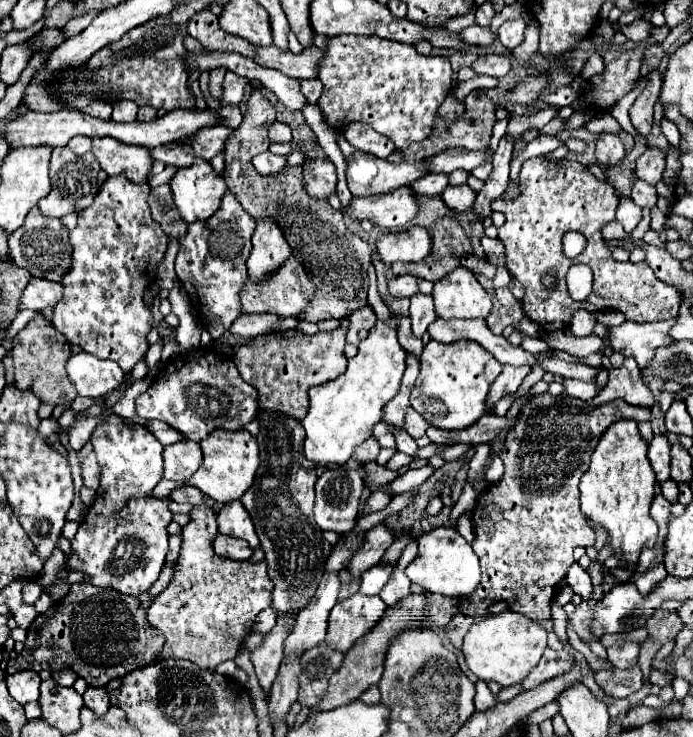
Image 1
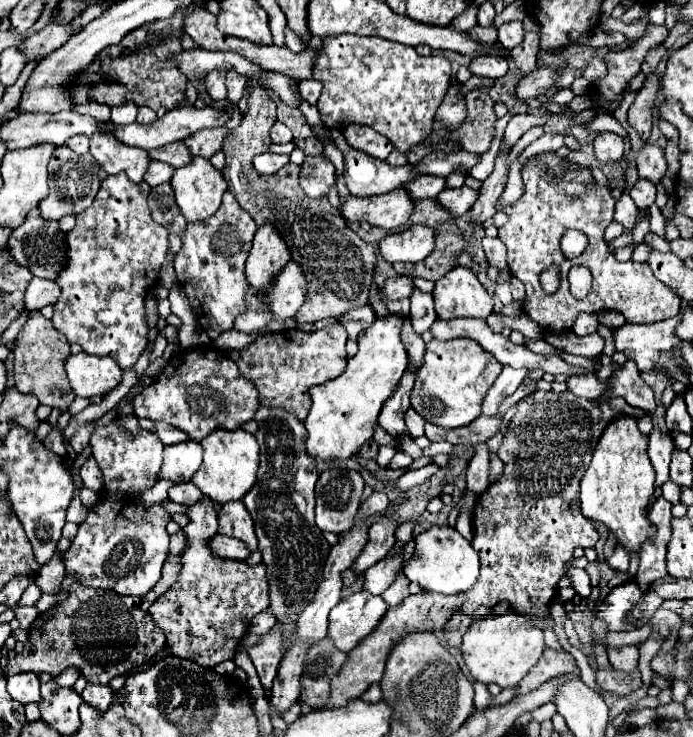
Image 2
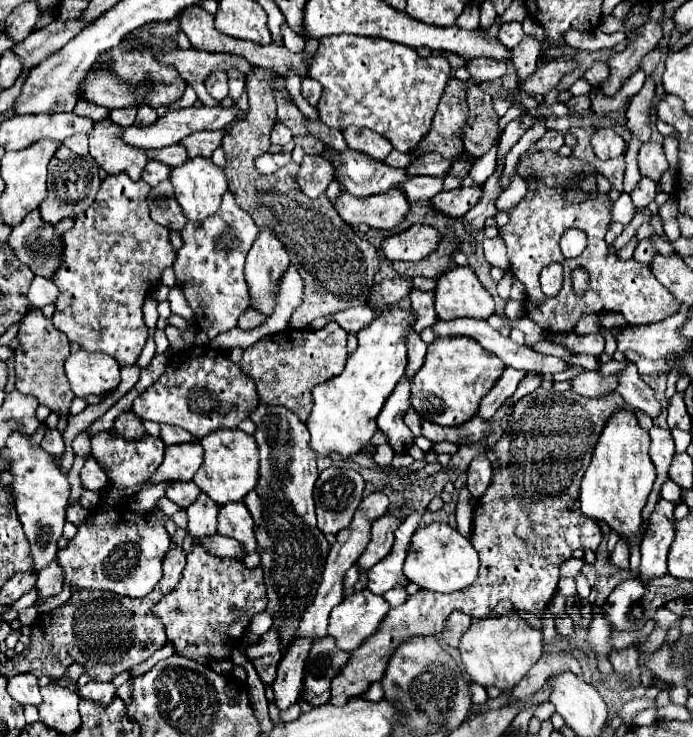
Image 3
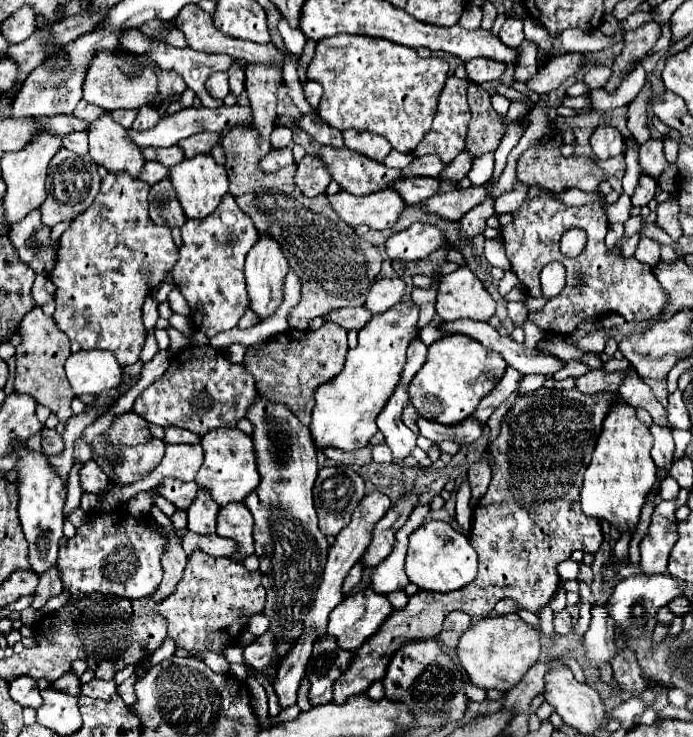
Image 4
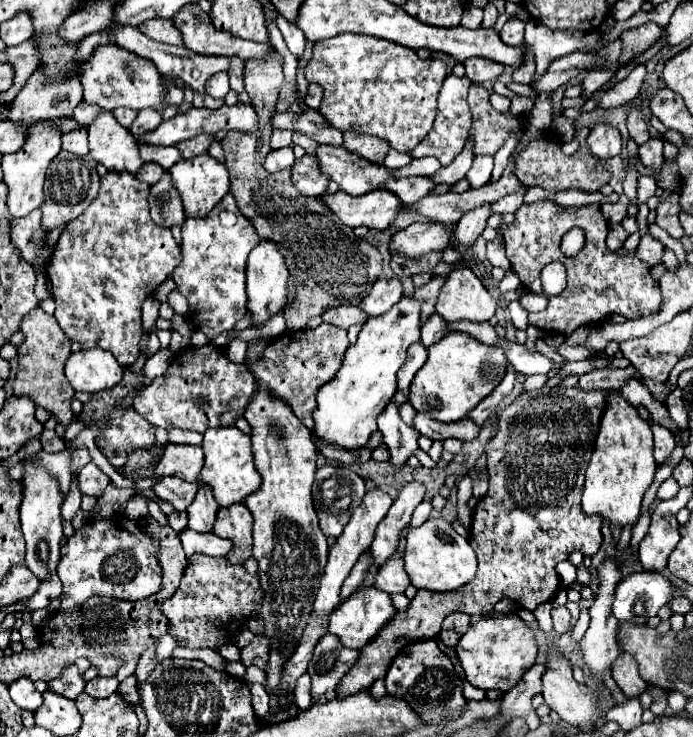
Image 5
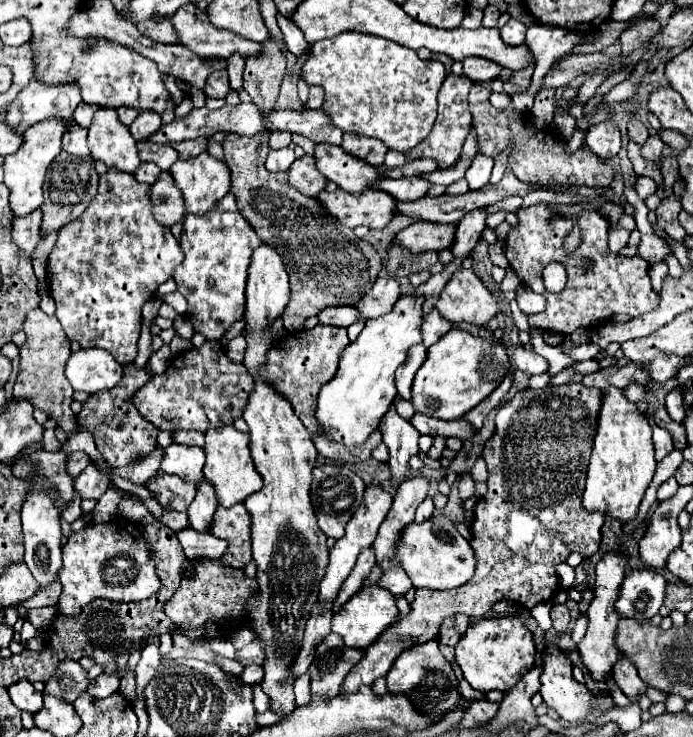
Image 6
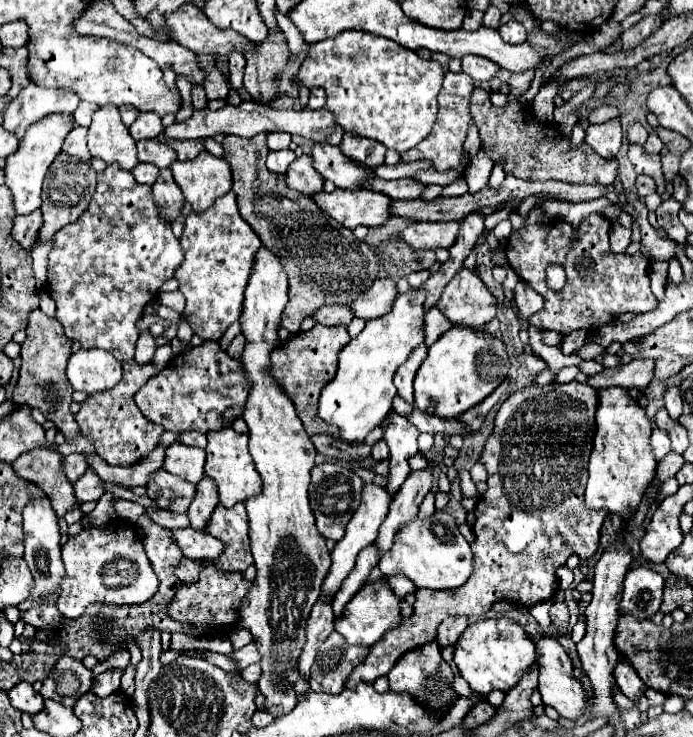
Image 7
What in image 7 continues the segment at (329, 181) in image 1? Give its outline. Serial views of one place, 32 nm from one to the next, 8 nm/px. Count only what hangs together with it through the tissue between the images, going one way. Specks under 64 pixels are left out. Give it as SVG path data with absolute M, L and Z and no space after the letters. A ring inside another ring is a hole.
M302 156L290 164L290 168L286 172L286 184L288 184L288 188L298 190L306 196L306 194L320 192L324 186L324 178L314 170L312 158Z

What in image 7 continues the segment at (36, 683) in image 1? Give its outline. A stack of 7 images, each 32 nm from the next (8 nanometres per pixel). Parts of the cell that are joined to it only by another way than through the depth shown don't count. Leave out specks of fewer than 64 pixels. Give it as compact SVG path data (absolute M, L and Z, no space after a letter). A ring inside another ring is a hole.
M28 682L16 684L16 686L8 692L8 696L10 696L10 704L12 704L14 708L18 708L20 712L26 712L26 714L30 714L30 716L38 714L38 712L44 708L42 696L40 696Z

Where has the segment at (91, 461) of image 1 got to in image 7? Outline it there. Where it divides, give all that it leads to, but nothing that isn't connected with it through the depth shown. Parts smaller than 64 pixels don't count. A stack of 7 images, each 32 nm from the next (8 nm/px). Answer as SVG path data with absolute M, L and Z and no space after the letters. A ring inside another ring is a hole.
M88 470L76 484L74 484L74 494L78 502L90 502L90 500L100 500L104 494L104 480L100 480L92 470Z

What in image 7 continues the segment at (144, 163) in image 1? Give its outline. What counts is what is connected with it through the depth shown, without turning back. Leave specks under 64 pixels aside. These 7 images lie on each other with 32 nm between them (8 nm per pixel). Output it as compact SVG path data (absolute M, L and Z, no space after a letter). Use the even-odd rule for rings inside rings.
M100 106L88 128L88 148L92 156L102 158L106 164L118 162L120 168L132 170L138 164L136 142L120 120L118 106Z

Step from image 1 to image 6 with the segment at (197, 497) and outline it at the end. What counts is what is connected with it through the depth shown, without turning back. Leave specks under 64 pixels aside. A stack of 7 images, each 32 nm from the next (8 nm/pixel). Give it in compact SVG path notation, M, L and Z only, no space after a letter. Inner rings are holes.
M158 472L148 482L148 490L158 500L160 506L170 506L170 510L186 512L190 502L196 496L196 486L188 484L186 480L180 480L178 476L168 476L164 472Z

